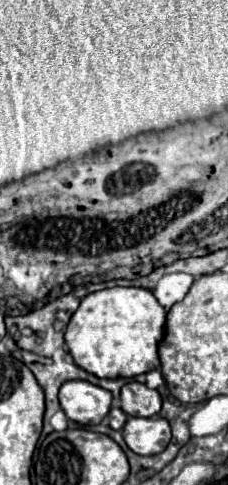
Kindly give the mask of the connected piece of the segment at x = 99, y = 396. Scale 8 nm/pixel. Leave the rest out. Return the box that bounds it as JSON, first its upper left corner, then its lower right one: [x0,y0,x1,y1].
[59,381,111,427]

